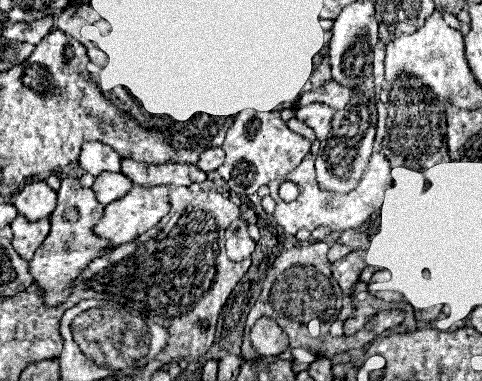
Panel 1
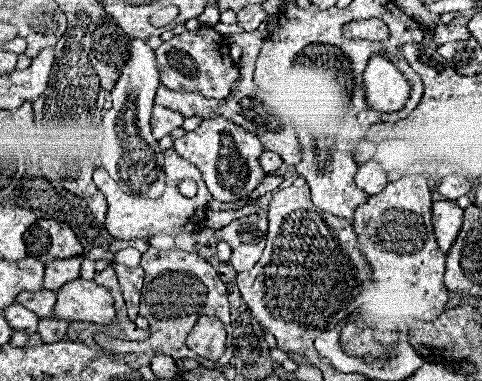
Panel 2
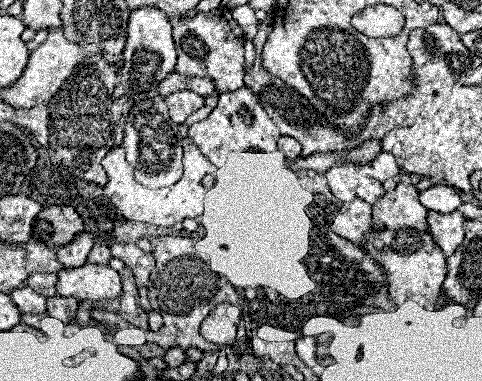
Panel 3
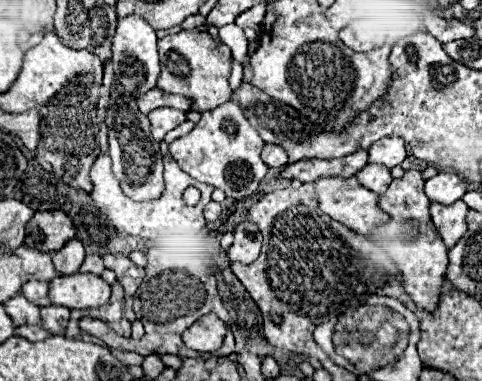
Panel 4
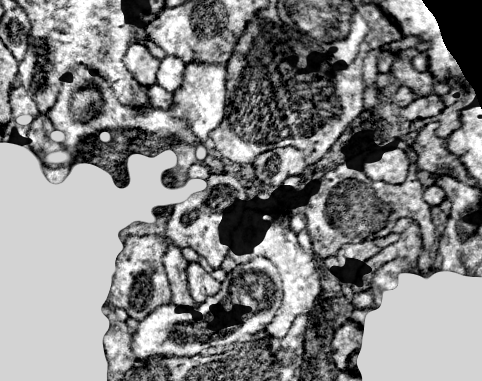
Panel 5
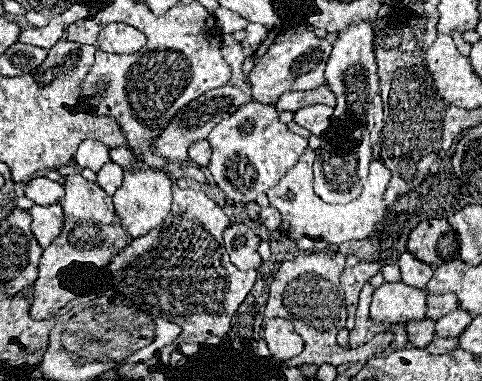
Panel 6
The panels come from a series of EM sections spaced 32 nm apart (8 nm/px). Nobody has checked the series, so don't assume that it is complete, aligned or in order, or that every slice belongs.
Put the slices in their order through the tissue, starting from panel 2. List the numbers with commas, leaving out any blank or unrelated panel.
2, 5, 6, 3, 4, 1

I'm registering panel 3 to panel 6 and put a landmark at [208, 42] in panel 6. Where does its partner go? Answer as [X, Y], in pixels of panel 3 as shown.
[285, 20]

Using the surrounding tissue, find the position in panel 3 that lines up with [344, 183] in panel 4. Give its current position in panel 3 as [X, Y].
[358, 173]

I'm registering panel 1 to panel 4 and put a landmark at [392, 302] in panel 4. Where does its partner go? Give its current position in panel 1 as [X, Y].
[89, 304]

